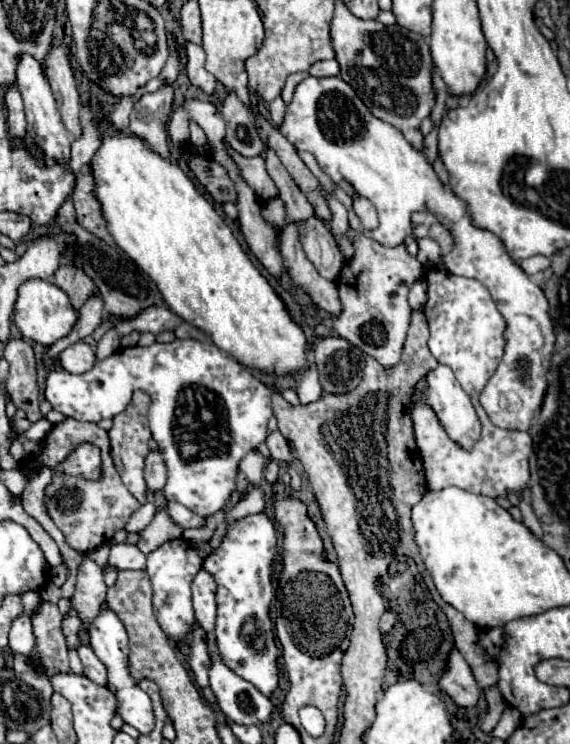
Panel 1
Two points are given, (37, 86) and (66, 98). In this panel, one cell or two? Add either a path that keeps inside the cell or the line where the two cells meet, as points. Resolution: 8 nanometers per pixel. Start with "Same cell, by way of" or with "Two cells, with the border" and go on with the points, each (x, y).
Two cells, with the border (45, 71), (46, 78), (50, 83), (63, 123), (65, 124), (66, 130), (70, 133), (70, 136), (73, 139)

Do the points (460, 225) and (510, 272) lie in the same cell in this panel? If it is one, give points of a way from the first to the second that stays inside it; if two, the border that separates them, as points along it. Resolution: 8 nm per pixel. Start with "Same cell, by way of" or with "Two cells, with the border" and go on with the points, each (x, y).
Same cell, by way of (481, 248), (501, 265)

